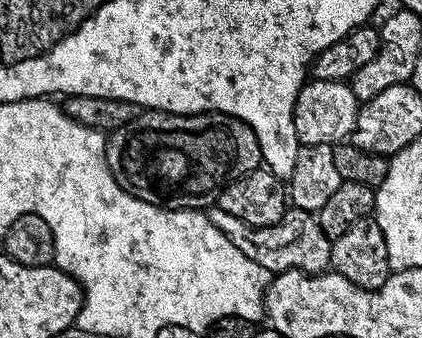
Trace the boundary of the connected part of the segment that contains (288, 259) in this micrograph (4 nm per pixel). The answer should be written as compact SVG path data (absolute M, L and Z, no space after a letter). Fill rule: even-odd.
M217 204L210 207L209 217L249 260L261 264L265 271L303 270L306 274L321 274L331 266L332 239L325 236L318 217L310 210L288 208L276 226L250 226L237 220L237 216L229 216L229 212Z

